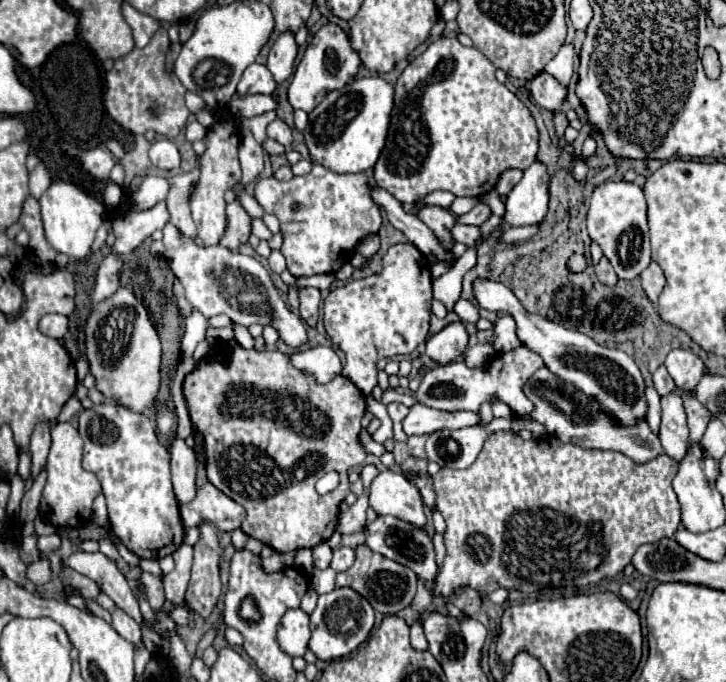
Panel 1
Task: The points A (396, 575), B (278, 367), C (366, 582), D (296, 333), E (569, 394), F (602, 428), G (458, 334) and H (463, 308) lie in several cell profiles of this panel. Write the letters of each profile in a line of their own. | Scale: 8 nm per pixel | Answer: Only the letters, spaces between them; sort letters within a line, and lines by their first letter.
A C
B
D
E F
G
H

